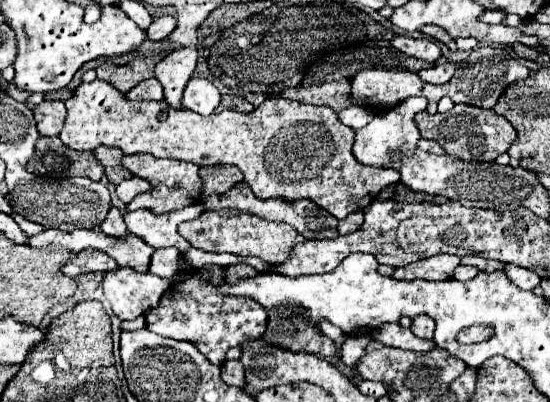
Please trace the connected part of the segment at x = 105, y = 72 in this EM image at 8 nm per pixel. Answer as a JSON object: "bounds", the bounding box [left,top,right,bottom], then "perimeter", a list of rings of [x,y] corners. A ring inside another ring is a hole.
{"bounds":[95,52,167,94],"perimeter":[[[167,52],[149,56],[149,58],[141,58],[137,56],[135,60],[131,60],[125,66],[115,66],[115,64],[101,64],[99,68],[95,68],[97,78],[109,82],[111,86],[115,86],[121,94],[127,94],[133,86],[137,86],[139,82],[153,78],[153,68],[155,64],[165,56]]]}

